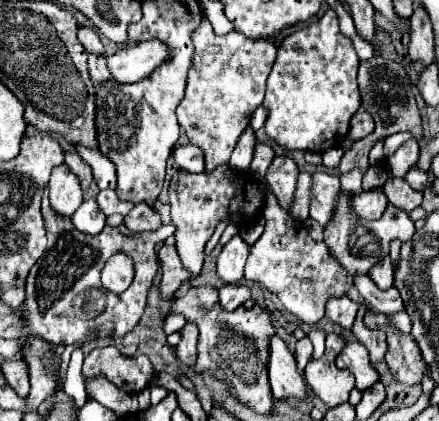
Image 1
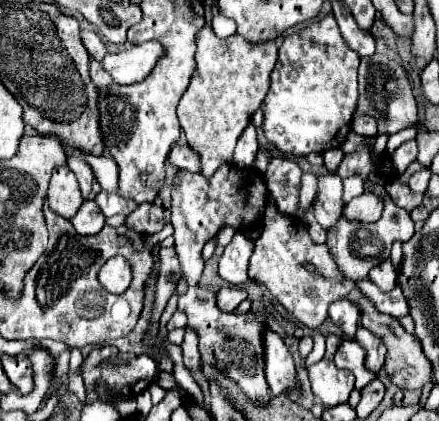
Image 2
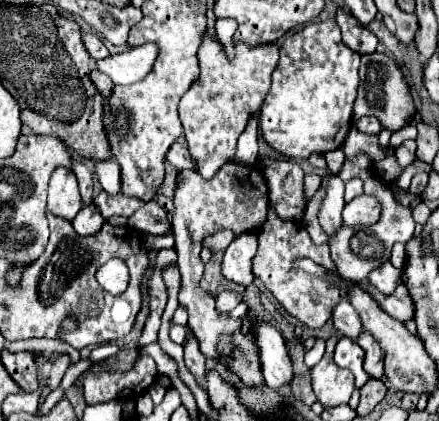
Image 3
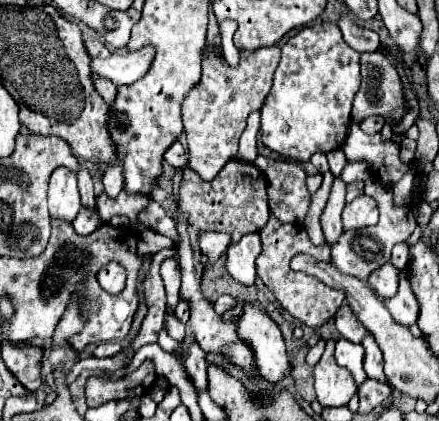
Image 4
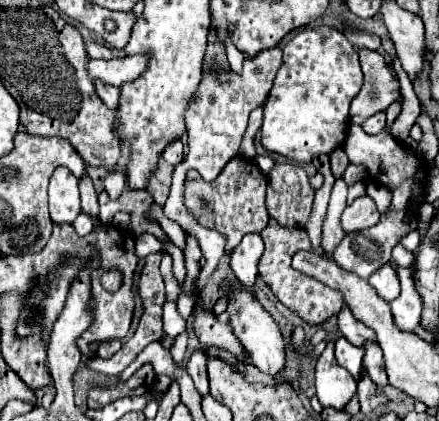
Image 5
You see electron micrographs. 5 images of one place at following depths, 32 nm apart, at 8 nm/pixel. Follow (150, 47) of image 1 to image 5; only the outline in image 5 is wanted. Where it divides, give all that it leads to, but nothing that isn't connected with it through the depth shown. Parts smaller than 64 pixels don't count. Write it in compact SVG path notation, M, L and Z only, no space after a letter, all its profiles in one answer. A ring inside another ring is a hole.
M132 54L132 56L114 56L110 60L90 60L88 72L92 80L104 80L114 86L122 86L124 82L132 82L146 70L148 54Z

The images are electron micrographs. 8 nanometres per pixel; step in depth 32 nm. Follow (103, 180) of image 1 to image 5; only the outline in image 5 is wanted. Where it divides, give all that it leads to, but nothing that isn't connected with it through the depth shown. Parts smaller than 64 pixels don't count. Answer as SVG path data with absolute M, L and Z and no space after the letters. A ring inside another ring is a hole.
M112 170L108 172L108 176L104 178L104 186L106 186L106 192L110 198L118 198L124 190L126 190L126 178L122 172L118 170Z

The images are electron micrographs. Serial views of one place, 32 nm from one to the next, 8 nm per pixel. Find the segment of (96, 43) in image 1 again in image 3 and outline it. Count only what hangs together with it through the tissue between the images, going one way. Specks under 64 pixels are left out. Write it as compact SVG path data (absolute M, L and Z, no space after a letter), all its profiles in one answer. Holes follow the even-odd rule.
M92 32L82 34L82 42L84 42L84 46L86 46L88 54L90 54L94 60L102 60L104 56L108 56L108 54L110 54L110 52L108 52L108 48L104 46L104 42L102 42L96 34L92 34Z

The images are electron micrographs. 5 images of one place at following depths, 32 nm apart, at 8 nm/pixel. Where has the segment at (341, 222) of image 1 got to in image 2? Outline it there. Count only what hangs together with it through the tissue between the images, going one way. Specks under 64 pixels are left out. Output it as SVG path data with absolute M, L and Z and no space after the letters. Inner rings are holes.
M378 190L378 194L386 198L386 212L382 214L382 218L378 222L374 222L374 224L352 222L352 220L346 220L346 216L340 216L336 226L332 226L326 232L326 244L330 248L332 258L336 260L336 264L344 272L344 276L348 276L352 280L360 280L360 276L366 278L370 268L384 262L390 256L392 242L396 242L396 240L408 242L414 236L414 222L410 218L410 214L404 208L398 208L384 190Z

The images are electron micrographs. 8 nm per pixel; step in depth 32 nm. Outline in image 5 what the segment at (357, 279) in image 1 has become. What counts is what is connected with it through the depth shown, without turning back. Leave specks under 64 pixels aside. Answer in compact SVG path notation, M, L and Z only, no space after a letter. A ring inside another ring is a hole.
M394 264L394 268L398 270L398 278L400 278L400 296L394 298L388 306L392 310L394 322L404 328L404 330L414 330L420 326L420 312L422 312L422 304L420 304L420 296L414 288L414 280L412 280L412 270L408 268L398 268Z

